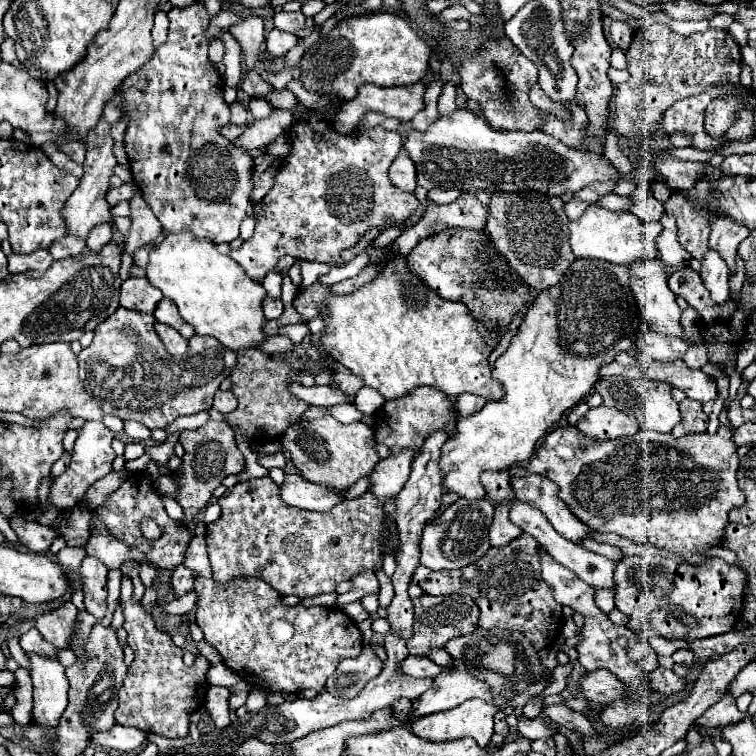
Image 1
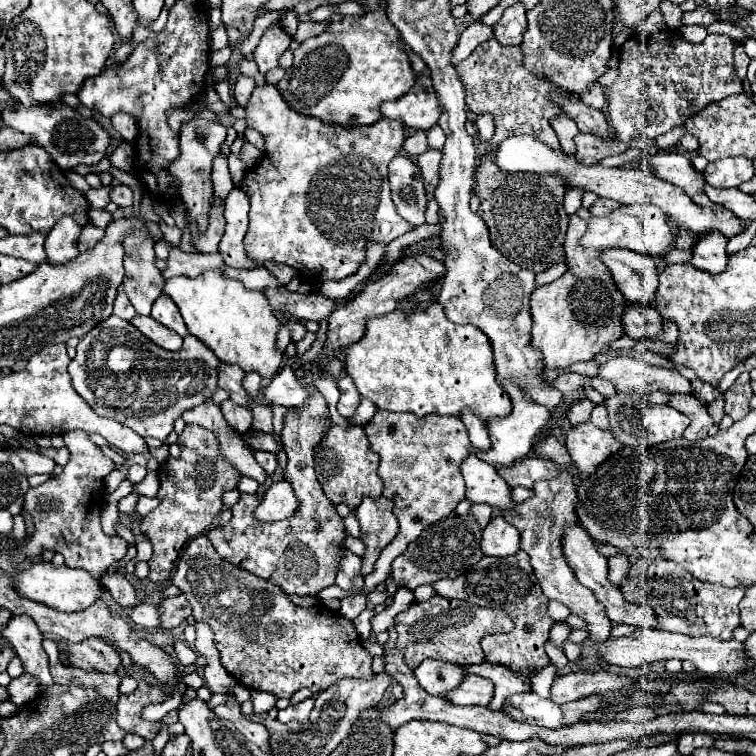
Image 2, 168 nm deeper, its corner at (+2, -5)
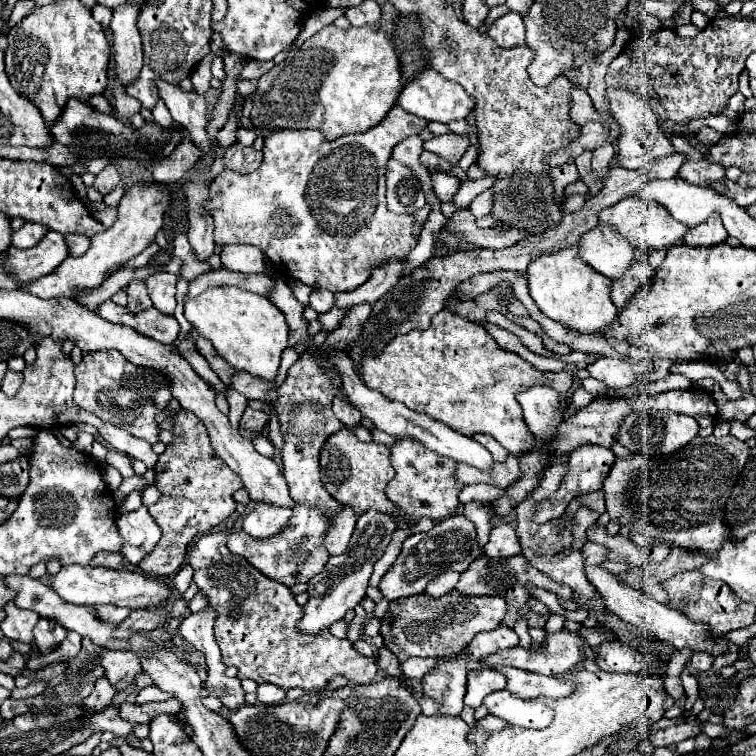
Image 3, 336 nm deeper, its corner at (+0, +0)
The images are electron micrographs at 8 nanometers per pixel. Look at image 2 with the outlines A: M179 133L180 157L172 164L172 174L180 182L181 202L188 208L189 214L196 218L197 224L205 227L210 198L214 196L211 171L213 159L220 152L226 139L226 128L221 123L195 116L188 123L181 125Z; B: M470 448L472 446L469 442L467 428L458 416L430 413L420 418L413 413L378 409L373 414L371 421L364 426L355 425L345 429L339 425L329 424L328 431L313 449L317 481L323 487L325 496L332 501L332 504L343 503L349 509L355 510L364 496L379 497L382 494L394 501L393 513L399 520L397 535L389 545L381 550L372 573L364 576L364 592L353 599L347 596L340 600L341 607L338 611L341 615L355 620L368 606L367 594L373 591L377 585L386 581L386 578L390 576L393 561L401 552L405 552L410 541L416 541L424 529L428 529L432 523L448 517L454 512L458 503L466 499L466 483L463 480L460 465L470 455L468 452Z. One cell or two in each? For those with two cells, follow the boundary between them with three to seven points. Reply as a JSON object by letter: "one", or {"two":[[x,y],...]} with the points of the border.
{"A":"one","B":{"two":[[364,426],[363,430],[369,447],[378,458],[377,473],[383,483],[382,493]]}}

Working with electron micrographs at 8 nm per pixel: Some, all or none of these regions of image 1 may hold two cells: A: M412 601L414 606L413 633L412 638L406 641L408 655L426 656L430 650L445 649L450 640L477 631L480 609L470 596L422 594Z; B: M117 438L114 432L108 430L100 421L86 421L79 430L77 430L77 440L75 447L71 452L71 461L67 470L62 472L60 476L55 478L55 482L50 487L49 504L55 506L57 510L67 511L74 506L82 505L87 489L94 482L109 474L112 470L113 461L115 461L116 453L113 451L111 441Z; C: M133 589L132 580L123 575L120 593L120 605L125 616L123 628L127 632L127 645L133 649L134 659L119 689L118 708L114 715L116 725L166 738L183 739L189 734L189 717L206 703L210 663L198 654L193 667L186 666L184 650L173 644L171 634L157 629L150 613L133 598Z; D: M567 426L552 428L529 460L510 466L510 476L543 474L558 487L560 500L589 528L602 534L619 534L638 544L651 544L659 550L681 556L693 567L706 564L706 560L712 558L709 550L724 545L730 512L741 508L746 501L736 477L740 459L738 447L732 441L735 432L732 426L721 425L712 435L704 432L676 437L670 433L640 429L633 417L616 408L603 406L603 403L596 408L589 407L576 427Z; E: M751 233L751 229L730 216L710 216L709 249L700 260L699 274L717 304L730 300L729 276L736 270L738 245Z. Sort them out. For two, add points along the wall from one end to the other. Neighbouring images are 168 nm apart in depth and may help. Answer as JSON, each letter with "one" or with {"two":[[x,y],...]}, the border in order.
{"A":"one","B":"one","C":"one","D":{"two":[[575,428],[588,438],[594,440],[630,436],[639,430]]},"E":{"two":[[710,249],[714,249],[721,256],[730,271]]}}

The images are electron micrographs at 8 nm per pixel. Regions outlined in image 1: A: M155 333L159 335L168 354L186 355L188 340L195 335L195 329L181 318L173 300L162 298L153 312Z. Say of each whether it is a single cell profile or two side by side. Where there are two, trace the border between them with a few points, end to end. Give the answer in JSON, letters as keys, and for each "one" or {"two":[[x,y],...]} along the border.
{"A":{"two":[[156,321],[171,325],[187,340]]}}

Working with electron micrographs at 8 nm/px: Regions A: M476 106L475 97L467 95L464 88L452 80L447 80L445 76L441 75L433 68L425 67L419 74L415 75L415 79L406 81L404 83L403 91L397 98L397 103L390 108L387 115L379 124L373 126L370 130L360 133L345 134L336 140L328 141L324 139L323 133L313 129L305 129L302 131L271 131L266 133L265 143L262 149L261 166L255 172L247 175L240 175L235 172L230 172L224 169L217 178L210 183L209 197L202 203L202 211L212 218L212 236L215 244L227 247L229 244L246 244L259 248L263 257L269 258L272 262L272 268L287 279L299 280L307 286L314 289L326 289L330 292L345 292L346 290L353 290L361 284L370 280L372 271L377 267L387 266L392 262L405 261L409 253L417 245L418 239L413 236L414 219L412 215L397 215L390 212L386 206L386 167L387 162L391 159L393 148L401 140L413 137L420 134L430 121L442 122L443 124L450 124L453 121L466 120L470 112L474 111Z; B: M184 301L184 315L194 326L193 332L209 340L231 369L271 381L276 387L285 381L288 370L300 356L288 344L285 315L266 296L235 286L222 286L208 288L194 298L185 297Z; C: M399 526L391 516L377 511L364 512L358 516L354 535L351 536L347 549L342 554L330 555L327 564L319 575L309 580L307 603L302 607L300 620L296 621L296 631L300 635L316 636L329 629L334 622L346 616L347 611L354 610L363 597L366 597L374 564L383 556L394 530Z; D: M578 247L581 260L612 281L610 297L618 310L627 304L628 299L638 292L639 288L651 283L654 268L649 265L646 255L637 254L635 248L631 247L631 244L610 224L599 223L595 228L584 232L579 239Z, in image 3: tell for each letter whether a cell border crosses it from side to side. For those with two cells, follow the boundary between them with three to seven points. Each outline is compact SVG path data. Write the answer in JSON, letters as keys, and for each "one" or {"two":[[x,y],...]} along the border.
{"A":{"two":[[396,104],[410,113],[424,117],[429,121]]},"B":{"two":[[289,346],[280,354],[279,367],[271,381]]},"C":"one","D":{"two":[[637,254],[622,274],[611,280]]}}

